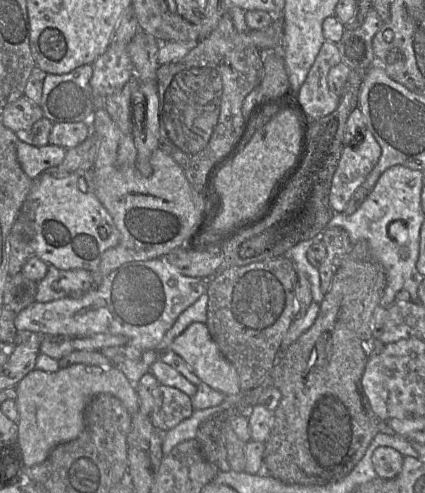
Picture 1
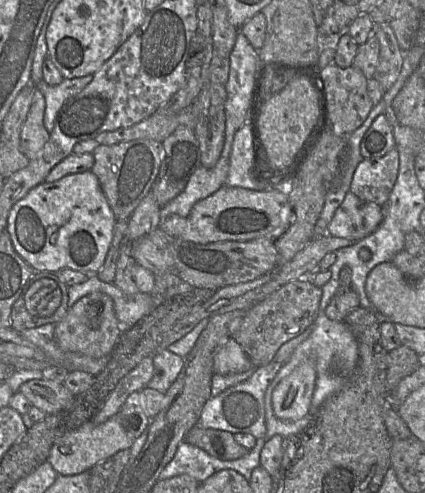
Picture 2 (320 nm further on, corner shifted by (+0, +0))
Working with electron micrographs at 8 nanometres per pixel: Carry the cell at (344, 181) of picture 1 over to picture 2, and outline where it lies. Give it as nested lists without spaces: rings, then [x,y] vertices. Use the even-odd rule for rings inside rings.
[[[398,150],[377,159],[364,158],[356,167],[349,191],[359,199],[385,206],[399,170]]]

